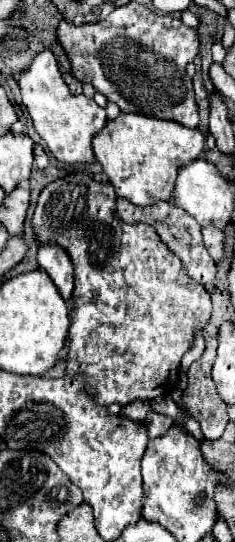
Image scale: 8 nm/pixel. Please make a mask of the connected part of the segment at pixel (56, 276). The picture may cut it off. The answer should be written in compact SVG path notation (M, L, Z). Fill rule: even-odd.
M39 244L39 266L51 276L55 286L59 288L61 296L67 300L73 292L73 264L67 256L65 248L59 244Z

